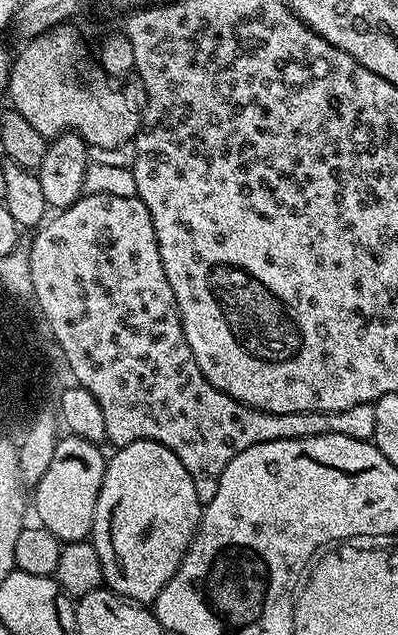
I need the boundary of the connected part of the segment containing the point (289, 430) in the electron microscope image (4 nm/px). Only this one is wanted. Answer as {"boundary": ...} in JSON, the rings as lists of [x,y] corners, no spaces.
{"boundary":[[[107,193],[84,194],[72,205],[58,210],[54,215],[57,216],[53,220],[50,218],[44,225],[36,228],[35,234],[37,236],[28,244],[35,307],[38,307],[36,310],[42,320],[49,315],[45,321],[47,329],[53,334],[58,349],[62,351],[59,352],[65,363],[78,377],[77,386],[85,387],[95,393],[95,401],[99,401],[99,409],[103,409],[103,422],[107,425],[107,440],[110,444],[113,443],[114,448],[126,447],[135,441],[146,439],[171,449],[171,453],[175,453],[175,457],[179,457],[179,461],[183,461],[183,469],[187,469],[187,473],[191,473],[191,481],[195,481],[195,493],[204,505],[211,501],[211,497],[215,497],[215,489],[219,489],[219,477],[223,473],[223,469],[227,469],[227,465],[231,465],[231,461],[235,457],[239,457],[239,453],[243,453],[243,449],[251,449],[251,445],[259,445],[267,441],[302,439],[316,435],[342,435],[352,439],[372,440],[375,433],[375,409],[372,403],[355,405],[351,409],[343,409],[339,413],[273,415],[270,411],[256,411],[254,407],[235,401],[227,393],[215,389],[215,385],[211,385],[211,381],[207,381],[207,377],[203,377],[203,373],[195,361],[195,353],[191,353],[191,345],[187,345],[187,337],[183,333],[183,325],[181,324],[181,315],[177,311],[177,302],[171,293],[171,285],[167,285],[167,273],[163,273],[163,261],[159,257],[159,241],[155,237],[155,225],[151,221],[151,213],[147,209],[147,205],[143,205],[143,201],[138,199],[136,195],[117,197],[109,196]]]}

